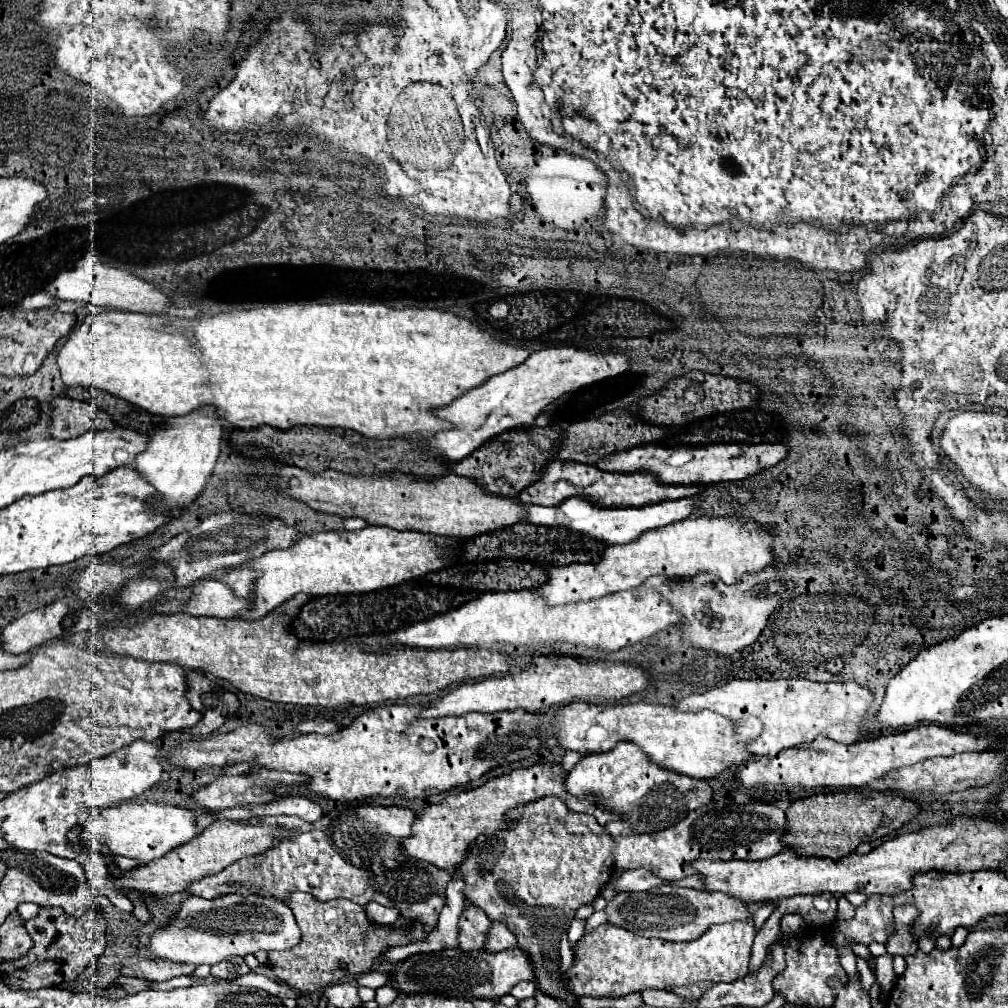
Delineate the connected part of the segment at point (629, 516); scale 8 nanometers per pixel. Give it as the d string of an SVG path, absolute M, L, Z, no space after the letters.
M568 498L560 506L524 506L526 510L526 522L540 524L540 526L564 526L568 530L586 534L596 540L604 540L606 544L626 544L634 542L634 538L640 538L646 530L656 530L680 520L690 518L696 512L696 498L682 498L682 500L664 500L656 504L646 506L628 506L628 508L602 508L594 506L594 502L586 498Z

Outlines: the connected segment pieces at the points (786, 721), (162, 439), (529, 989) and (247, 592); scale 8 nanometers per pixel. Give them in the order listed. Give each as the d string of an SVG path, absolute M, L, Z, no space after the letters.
M806 678L790 680L732 680L730 684L712 688L704 694L692 694L676 704L682 712L712 710L730 720L742 720L746 716L756 716L762 720L762 734L748 746L756 756L774 756L784 748L796 748L814 742L818 736L826 736L840 744L854 744L868 734L864 728L864 718L868 714L874 696L868 686L846 680L846 682L812 682Z
M214 406L198 408L186 416L164 418L162 426L150 434L152 440L148 450L136 456L134 464L136 470L158 490L158 510L176 510L192 504L198 498L216 466L216 458L220 454L220 436L222 424Z
M518 982L518 984L512 988L510 994L512 994L516 1000L524 1000L524 998L534 996L534 992L536 992L534 982Z
M240 568L240 570L234 570L234 572L226 572L220 576L220 582L232 586L232 592L240 598L252 598L252 586L254 586L254 580L258 578L258 572L250 570L250 568Z

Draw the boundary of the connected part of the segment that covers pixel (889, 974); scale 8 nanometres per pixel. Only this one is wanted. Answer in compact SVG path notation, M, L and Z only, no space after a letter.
M884 954L884 956L876 958L876 976L878 976L878 982L880 982L882 990L890 990L894 986L896 974L892 970L892 956L890 954Z

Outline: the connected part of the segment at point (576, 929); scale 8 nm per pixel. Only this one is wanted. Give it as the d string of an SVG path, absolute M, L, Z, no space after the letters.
M576 918L576 920L572 922L572 930L570 930L570 940L572 940L572 946L576 946L576 942L584 936L584 928L586 928L586 920Z

